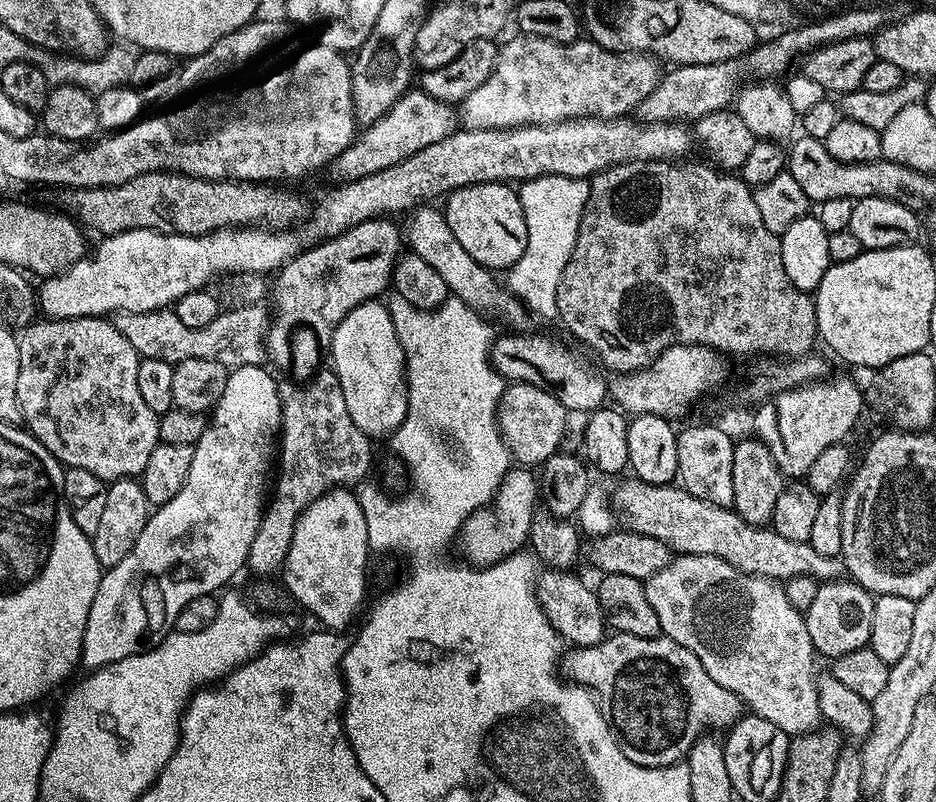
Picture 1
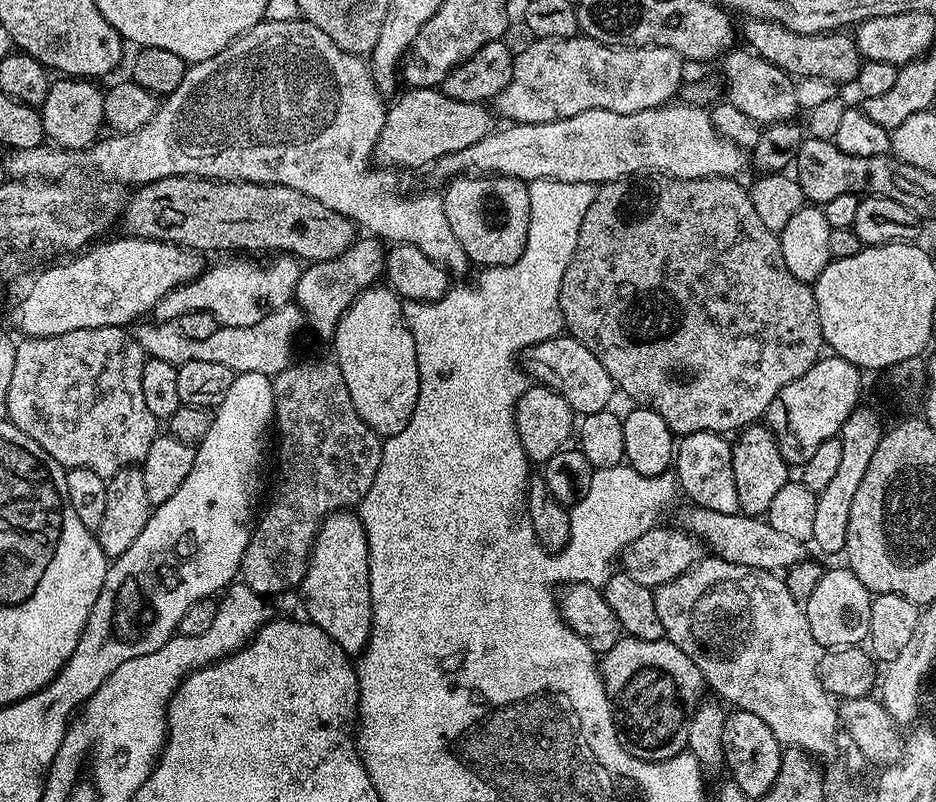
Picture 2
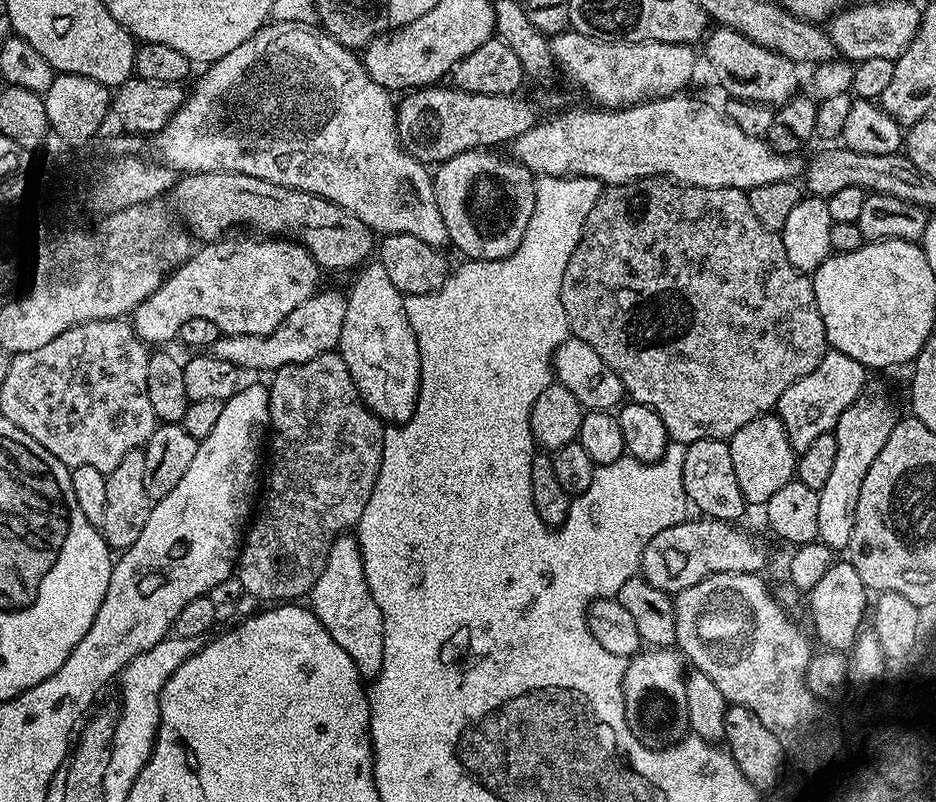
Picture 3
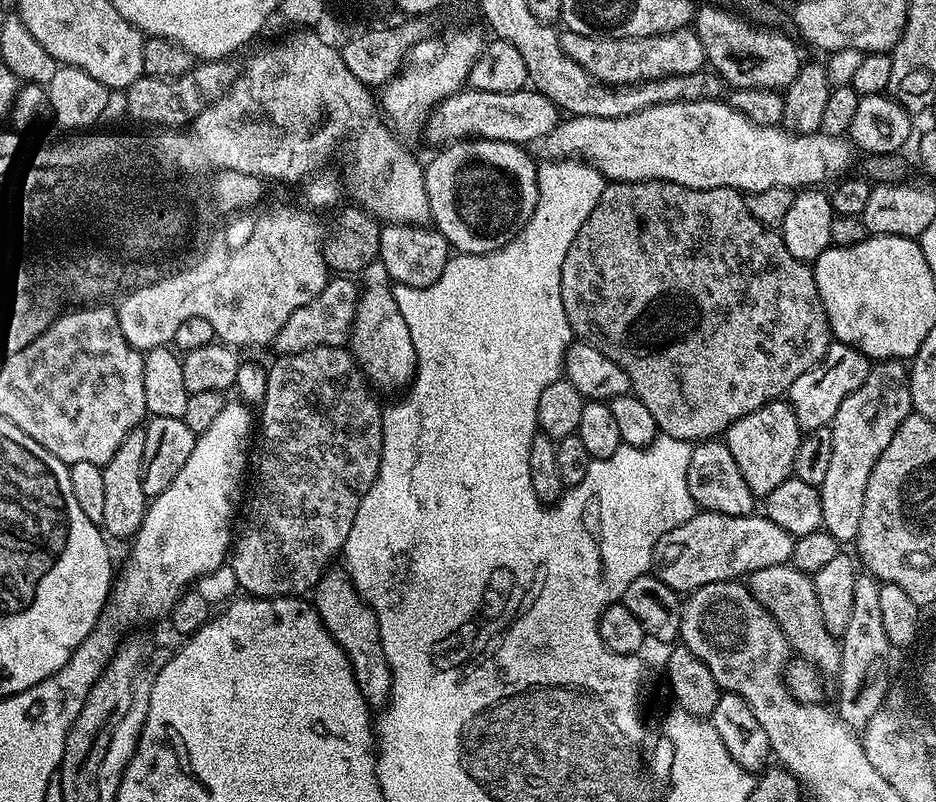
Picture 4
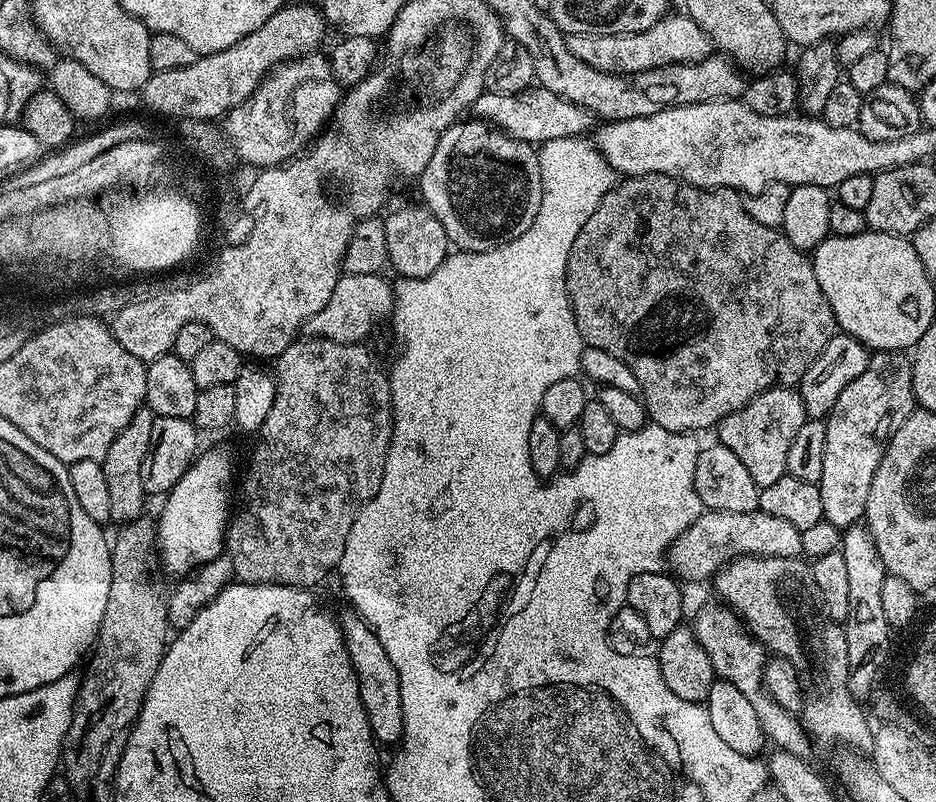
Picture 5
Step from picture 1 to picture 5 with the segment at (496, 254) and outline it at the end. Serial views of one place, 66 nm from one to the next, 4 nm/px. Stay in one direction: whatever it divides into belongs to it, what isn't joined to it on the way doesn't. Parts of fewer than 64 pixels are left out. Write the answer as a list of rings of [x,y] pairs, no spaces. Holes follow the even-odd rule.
[[[463,120],[451,124],[440,135],[430,162],[426,162],[426,170],[418,177],[418,184],[424,199],[421,201],[436,215],[438,222],[442,222],[449,241],[466,252],[485,252],[530,230],[542,202],[540,153],[533,145],[508,136],[482,120]]]

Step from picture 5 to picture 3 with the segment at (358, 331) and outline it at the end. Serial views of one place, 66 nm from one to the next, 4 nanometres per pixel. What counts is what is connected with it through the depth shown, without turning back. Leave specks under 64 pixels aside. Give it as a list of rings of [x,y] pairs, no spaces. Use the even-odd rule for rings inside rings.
[[[317,291],[315,296],[302,302],[302,306],[295,308],[270,334],[221,335],[220,340],[212,344],[211,355],[222,358],[241,370],[253,368],[256,372],[268,374],[287,364],[310,362],[310,358],[318,358],[318,354],[335,352],[339,346],[342,322],[345,321],[347,300],[343,291]]]

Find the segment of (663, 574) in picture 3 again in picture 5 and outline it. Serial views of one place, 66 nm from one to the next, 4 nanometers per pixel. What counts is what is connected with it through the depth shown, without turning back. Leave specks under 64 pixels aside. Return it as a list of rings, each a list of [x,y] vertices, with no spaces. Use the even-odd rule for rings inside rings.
[[[705,510],[668,548],[666,564],[671,575],[681,581],[711,581],[720,569],[739,556],[797,558],[801,553],[800,529],[790,526],[790,522],[785,522],[782,518],[774,518],[774,514],[766,514],[759,510],[746,514]]]

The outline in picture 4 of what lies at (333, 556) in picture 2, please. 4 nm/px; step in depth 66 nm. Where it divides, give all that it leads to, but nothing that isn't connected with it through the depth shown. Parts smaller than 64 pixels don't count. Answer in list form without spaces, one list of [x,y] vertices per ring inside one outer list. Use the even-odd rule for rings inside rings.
[[[343,570],[325,572],[322,579],[316,583],[315,596],[315,610],[322,618],[328,633],[334,638],[334,642],[342,646],[354,670],[354,682],[358,682],[358,690],[362,690],[362,698],[368,703],[369,709],[383,709],[392,696],[392,671],[382,646],[382,634],[376,611],[360,597],[347,572]]]

